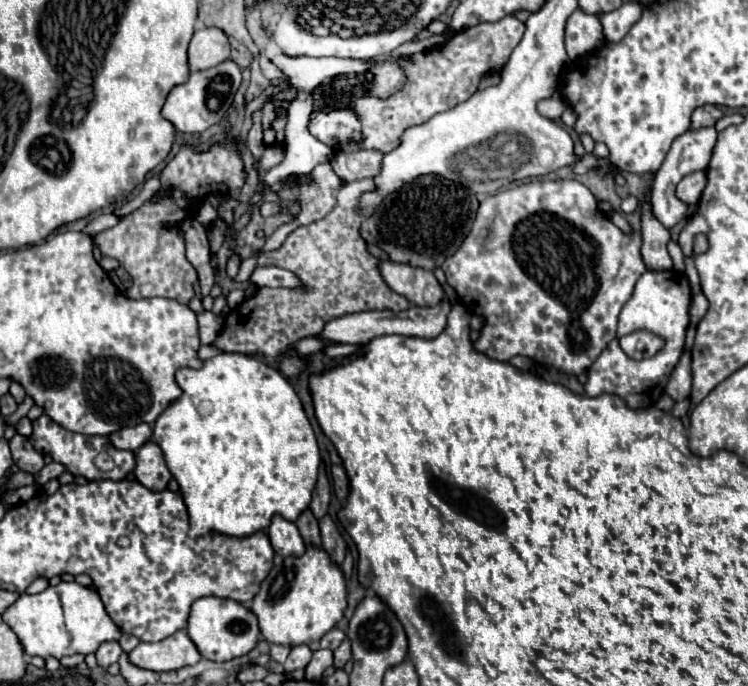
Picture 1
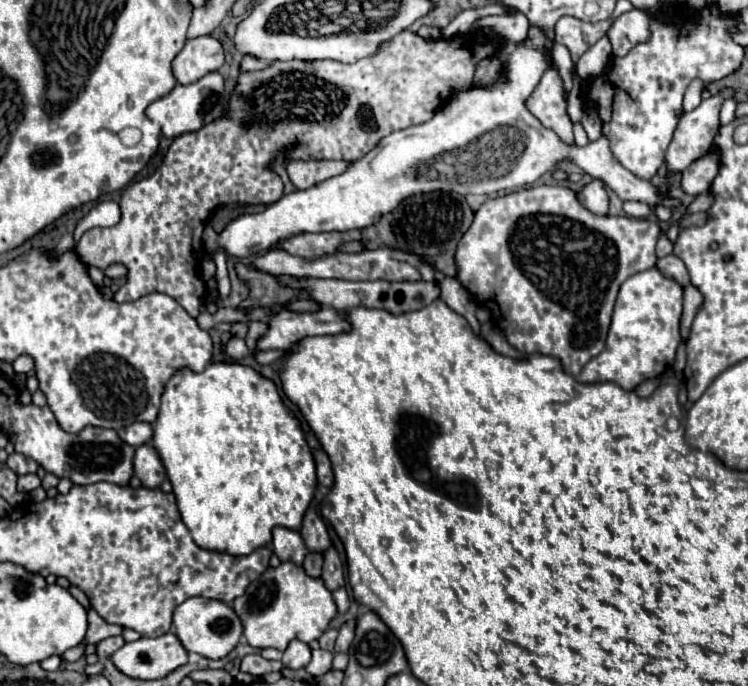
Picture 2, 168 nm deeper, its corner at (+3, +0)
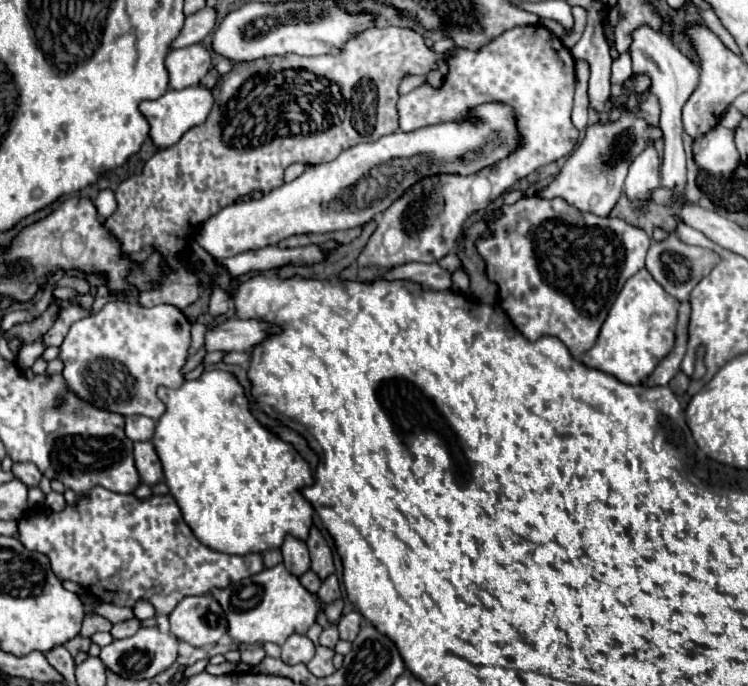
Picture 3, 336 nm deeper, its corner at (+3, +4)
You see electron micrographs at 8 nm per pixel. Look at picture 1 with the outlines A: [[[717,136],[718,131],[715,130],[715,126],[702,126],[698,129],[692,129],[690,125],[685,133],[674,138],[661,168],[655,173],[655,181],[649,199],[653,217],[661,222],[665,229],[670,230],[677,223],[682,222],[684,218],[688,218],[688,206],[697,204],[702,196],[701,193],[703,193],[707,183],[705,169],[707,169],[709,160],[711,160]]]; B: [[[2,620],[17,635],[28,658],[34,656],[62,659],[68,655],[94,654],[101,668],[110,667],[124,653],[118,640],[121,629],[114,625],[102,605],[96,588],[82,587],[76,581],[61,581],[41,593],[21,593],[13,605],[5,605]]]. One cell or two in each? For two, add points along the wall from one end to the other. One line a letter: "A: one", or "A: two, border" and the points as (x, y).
A: two, border (704, 170), (689, 172), (675, 188), (676, 196), (687, 206)
B: two, border (117, 641), (113, 639), (105, 640), (96, 649), (95, 653)

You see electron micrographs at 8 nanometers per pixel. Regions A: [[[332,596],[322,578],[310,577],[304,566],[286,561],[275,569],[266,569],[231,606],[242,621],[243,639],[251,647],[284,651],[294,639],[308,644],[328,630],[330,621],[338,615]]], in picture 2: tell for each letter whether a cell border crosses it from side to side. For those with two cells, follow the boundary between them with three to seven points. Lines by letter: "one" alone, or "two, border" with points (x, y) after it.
A: one

